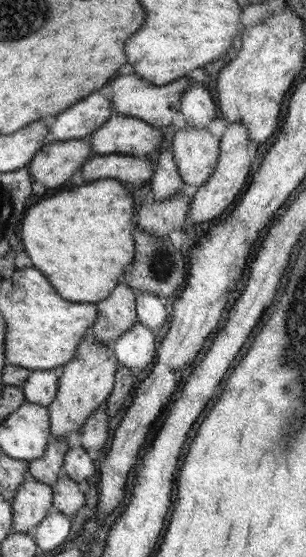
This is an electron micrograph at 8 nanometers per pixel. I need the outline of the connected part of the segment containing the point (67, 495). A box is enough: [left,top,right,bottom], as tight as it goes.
[51,472,86,518]

